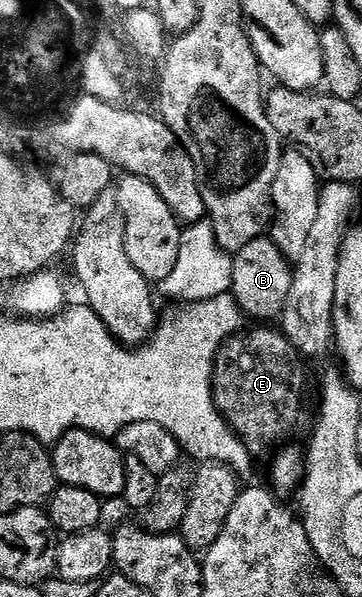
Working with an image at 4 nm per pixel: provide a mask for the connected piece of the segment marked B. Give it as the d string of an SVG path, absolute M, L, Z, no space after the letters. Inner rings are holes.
M263 235L252 239L248 247L233 254L232 283L229 292L236 304L240 306L247 318L255 317L255 322L270 323L281 318L284 307L288 303L288 291L292 291L294 270L287 254L276 247L269 236Z

